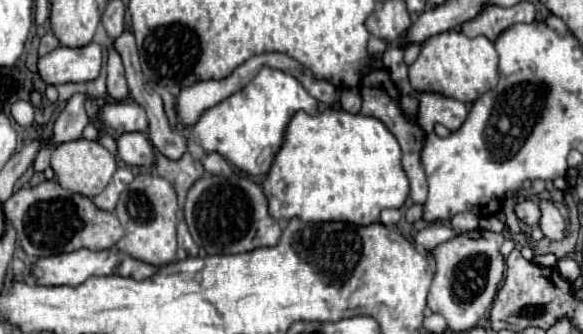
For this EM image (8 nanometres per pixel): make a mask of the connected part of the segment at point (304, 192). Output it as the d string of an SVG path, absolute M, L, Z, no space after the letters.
M327 108L317 116L297 112L291 118L281 150L261 186L269 202L269 214L275 220L339 220L357 226L379 222L383 208L401 208L409 196L397 138L377 118L335 108Z

